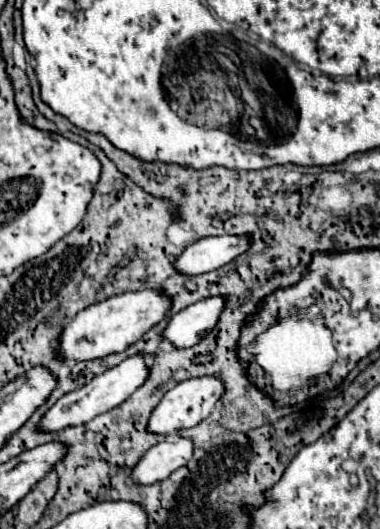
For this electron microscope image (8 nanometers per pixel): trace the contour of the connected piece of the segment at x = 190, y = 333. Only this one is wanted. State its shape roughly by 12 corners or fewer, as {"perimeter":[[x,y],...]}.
{"perimeter":[[227,296],[181,310],[165,328],[177,348],[195,346],[219,322]]}

